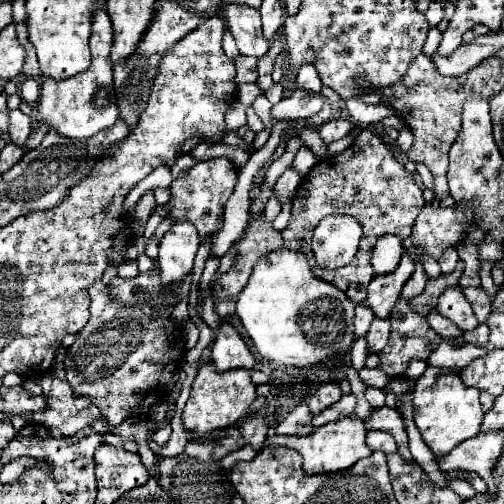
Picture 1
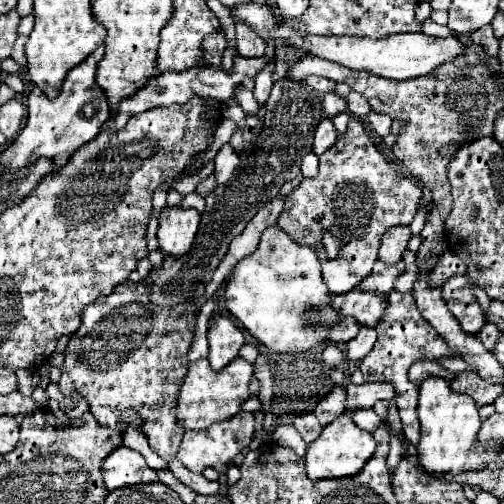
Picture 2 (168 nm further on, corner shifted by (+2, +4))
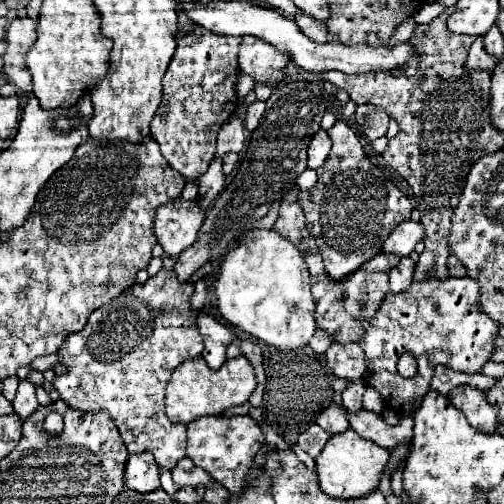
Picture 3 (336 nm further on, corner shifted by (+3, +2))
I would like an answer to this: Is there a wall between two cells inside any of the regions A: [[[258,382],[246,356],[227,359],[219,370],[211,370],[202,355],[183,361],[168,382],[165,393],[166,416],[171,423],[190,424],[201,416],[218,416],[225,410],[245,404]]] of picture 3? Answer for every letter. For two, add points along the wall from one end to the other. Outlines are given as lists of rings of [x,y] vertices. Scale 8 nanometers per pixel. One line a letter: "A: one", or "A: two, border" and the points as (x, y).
A: one

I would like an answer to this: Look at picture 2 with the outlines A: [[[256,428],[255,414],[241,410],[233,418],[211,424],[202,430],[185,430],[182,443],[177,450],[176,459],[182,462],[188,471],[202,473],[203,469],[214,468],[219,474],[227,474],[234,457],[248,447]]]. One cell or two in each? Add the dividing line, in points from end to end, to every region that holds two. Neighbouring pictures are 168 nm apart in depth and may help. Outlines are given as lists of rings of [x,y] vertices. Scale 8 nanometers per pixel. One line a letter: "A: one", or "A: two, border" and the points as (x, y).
A: one

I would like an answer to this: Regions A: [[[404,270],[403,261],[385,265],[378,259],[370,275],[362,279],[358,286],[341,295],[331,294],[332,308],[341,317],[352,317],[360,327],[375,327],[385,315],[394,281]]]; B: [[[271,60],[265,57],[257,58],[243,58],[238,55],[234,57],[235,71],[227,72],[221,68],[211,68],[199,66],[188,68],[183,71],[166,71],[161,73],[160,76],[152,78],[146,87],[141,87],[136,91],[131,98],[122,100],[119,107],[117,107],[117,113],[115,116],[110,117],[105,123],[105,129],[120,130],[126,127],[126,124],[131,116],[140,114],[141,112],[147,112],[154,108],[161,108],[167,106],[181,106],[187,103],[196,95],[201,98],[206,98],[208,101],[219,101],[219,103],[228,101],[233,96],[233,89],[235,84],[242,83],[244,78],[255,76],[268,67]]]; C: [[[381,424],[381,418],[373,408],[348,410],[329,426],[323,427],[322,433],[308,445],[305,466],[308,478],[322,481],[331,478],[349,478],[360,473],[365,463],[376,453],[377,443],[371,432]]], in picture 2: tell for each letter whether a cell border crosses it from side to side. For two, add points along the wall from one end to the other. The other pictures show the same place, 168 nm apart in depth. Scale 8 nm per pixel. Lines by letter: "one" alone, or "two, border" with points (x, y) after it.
A: one
B: one
C: two, border (350, 412), (351, 419), (361, 429), (365, 429), (370, 433)

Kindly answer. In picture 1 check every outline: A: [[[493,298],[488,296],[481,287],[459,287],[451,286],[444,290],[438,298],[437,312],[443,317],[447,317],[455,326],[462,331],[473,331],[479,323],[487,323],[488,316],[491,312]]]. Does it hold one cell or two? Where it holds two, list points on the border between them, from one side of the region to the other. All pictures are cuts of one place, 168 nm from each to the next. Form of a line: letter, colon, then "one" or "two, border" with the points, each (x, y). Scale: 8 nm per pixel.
A: two, border (461, 287), (465, 299), (479, 322)

